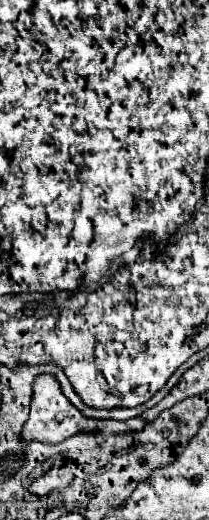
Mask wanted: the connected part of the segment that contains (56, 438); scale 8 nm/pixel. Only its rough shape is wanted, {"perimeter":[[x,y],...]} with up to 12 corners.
{"perimeter":[[54,374],[36,376],[22,438],[56,444],[98,430],[60,392]]}

